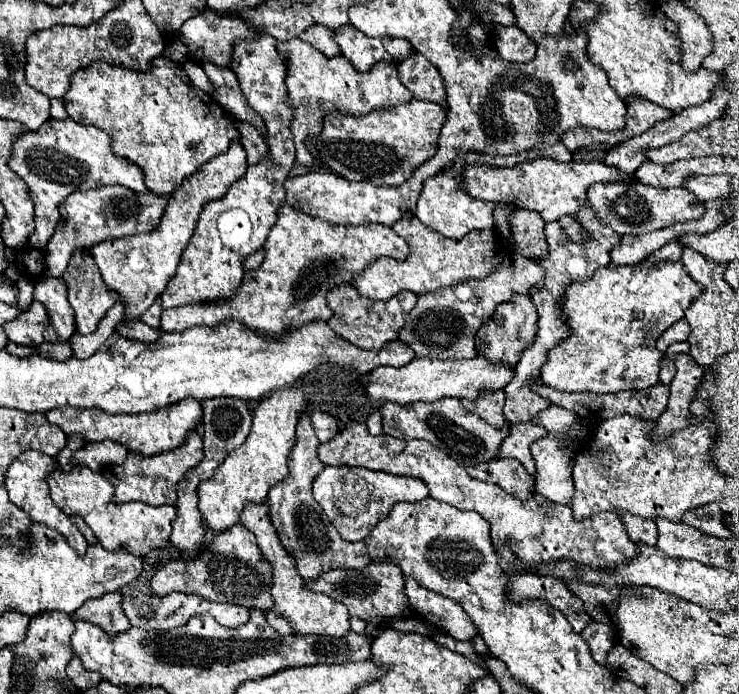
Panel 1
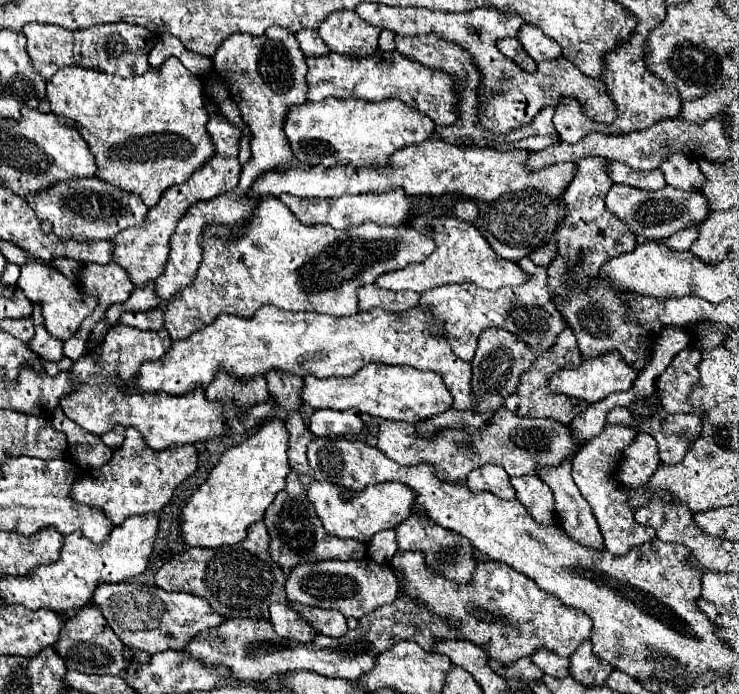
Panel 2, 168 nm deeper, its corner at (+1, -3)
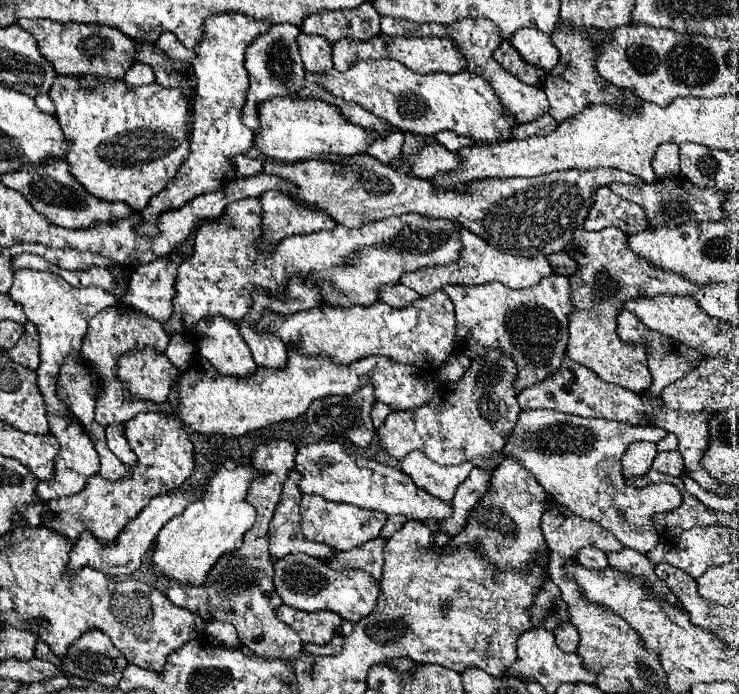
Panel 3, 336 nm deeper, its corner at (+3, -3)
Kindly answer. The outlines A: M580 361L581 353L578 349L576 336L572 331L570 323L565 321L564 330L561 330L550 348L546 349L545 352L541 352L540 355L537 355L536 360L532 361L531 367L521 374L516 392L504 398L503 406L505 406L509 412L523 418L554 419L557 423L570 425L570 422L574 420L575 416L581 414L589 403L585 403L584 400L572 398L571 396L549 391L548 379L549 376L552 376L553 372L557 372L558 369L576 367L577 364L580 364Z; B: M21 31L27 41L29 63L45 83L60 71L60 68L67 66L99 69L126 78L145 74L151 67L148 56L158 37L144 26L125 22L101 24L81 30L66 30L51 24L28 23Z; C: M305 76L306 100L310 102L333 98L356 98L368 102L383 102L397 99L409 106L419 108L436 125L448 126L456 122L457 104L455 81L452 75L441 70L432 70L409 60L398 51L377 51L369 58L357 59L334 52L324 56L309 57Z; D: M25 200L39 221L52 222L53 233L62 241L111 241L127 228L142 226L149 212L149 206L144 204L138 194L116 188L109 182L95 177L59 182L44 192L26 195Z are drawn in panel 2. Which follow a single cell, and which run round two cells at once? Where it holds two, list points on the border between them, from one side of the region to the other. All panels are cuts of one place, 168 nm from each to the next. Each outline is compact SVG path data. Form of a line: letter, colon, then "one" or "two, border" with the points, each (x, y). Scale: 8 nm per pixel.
A: one
B: one
C: one
D: one

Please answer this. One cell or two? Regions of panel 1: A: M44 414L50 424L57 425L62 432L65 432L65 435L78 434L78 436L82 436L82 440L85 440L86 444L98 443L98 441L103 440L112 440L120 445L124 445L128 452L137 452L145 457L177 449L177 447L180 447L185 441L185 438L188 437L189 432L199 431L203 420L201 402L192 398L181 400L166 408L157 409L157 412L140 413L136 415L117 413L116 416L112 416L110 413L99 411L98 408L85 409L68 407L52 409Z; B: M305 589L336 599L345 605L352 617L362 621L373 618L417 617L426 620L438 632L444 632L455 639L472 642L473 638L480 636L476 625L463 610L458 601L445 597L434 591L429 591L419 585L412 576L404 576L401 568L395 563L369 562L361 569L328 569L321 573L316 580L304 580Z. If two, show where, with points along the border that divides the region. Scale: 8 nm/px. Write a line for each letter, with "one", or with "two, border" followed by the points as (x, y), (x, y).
A: one
B: two, border (404, 576), (404, 594), (408, 598), (408, 602), (415, 614)

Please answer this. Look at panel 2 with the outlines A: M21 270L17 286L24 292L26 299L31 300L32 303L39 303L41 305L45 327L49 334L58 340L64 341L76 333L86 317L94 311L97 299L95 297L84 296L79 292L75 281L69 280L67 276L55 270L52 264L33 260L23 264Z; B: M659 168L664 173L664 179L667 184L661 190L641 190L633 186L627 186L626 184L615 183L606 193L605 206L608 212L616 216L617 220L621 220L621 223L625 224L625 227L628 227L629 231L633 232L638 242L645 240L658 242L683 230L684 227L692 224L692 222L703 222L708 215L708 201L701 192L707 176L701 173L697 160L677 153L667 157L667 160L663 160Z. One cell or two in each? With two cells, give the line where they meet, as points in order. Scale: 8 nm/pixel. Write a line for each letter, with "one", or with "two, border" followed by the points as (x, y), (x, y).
A: one
B: two, border (666, 185), (686, 191), (700, 192)

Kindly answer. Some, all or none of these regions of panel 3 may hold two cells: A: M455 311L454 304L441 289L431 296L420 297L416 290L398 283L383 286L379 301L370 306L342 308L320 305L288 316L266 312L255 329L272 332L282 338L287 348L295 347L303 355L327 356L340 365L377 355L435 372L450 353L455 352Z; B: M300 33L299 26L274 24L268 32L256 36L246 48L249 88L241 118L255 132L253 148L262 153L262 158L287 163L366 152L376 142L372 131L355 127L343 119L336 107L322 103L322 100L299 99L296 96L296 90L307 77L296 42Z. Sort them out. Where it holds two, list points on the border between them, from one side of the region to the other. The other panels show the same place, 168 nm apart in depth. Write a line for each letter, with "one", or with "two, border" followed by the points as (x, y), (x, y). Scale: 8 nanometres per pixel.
A: two, border (421, 297), (399, 307), (392, 306), (383, 300), (379, 301)
B: two, border (295, 96), (289, 97), (286, 95), (264, 99), (256, 107), (258, 124), (255, 132)

